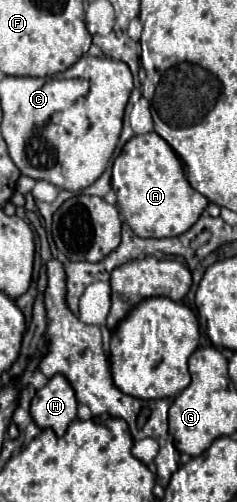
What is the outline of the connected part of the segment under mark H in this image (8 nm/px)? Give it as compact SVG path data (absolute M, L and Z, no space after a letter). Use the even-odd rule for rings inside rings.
M56 374L44 388L36 390L30 412L38 428L52 428L56 436L64 436L70 422L76 420L76 406L78 402L72 384Z

